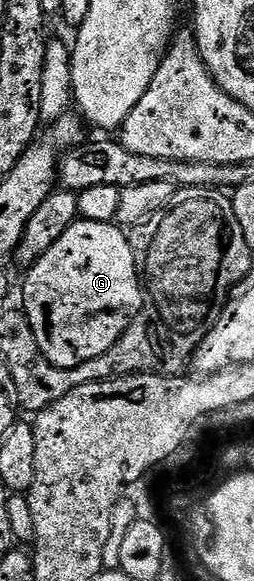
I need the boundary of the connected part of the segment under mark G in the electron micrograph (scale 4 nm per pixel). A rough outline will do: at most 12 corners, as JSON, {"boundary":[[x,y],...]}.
{"boundary":[[79,219],[26,275],[41,353],[113,349],[145,296],[131,241]]}

